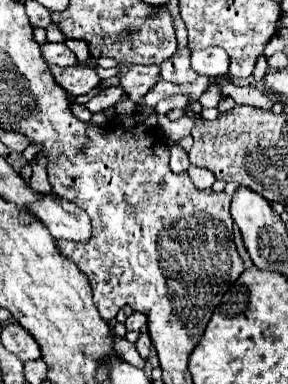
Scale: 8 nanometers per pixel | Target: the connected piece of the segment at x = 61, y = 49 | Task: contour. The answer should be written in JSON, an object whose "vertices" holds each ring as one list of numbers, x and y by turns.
{"vertices":[[46,42,46,44,42,44,42,56,48,64,56,64,56,66,74,66,74,64,78,64,76,54,66,44]]}

